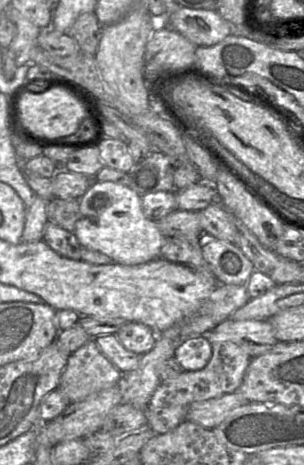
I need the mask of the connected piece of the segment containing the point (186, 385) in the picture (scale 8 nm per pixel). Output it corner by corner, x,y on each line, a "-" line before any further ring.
214,341
212,356
201,370
184,371
178,377
164,380
157,387
146,408
148,426
156,434
165,434
185,420
189,406
194,402
236,392
245,375
251,357
238,345
230,341

